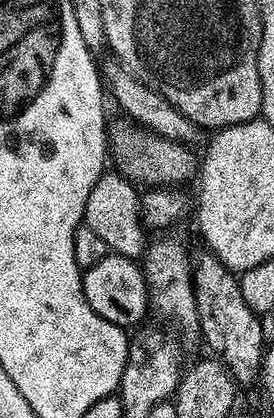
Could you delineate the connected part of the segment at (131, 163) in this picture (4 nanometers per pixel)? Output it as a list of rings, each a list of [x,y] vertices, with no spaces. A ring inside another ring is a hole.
[[[131,123],[112,124],[110,128],[110,156],[121,176],[140,186],[180,186],[183,180],[193,179],[198,168],[198,156],[187,144],[179,144]]]

